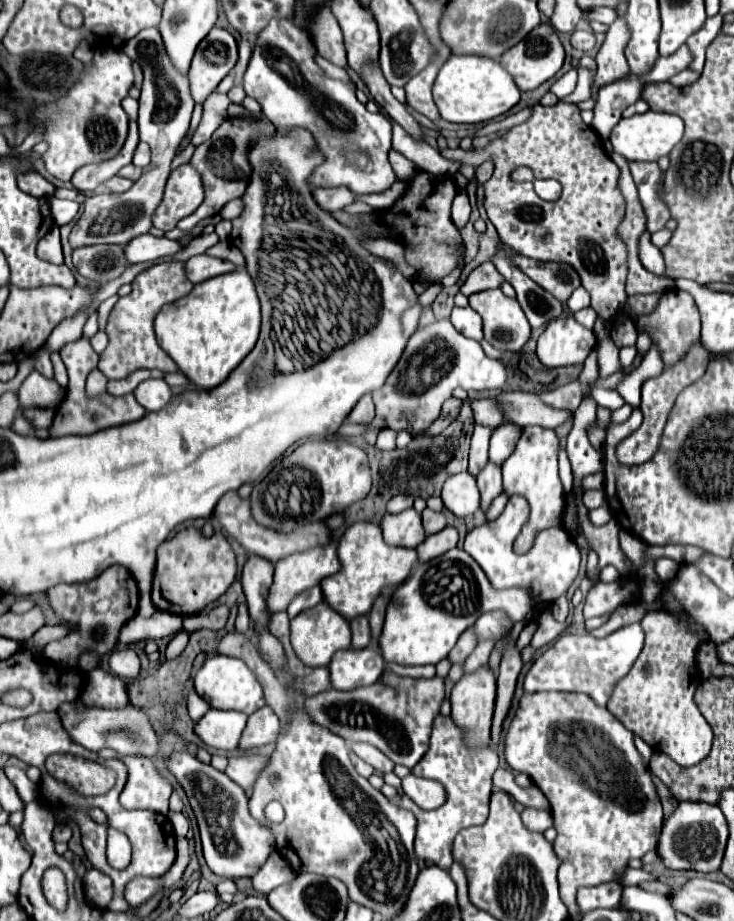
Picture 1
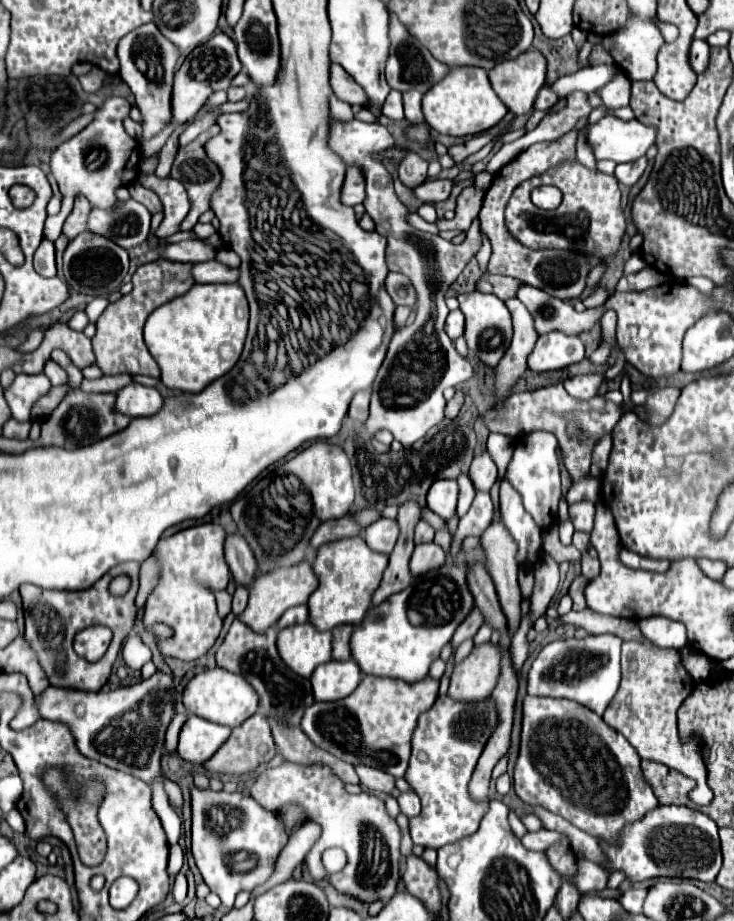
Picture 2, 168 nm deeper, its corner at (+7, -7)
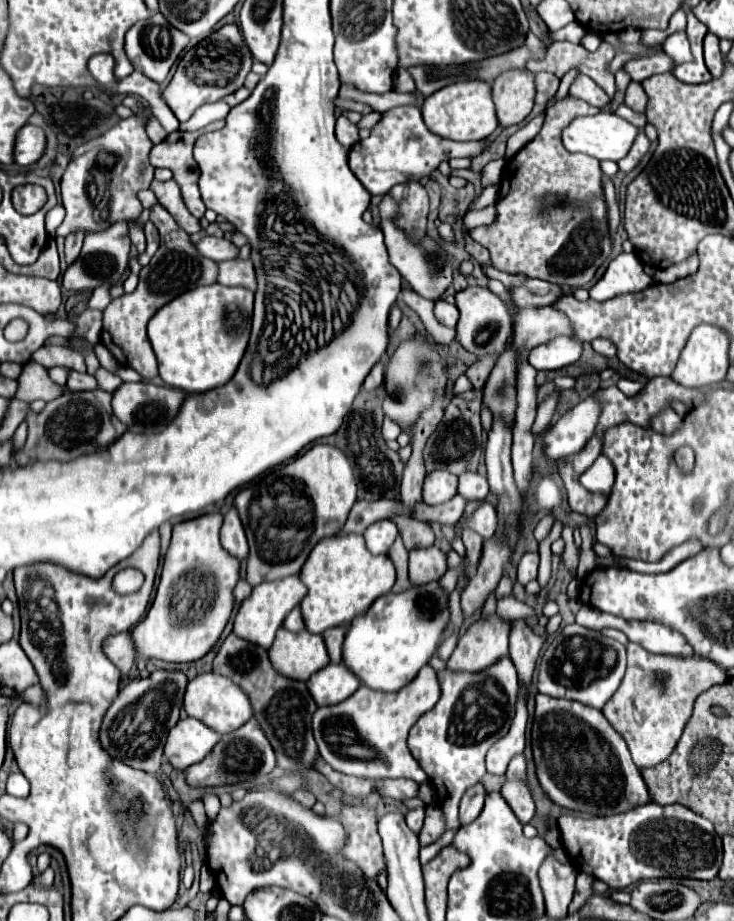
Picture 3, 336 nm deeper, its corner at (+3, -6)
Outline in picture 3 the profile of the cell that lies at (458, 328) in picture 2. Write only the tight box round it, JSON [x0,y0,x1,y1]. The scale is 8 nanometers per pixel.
[434,301,458,327]

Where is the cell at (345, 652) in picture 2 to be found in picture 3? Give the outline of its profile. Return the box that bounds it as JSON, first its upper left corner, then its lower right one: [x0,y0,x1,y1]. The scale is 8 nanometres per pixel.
[322,627,346,663]

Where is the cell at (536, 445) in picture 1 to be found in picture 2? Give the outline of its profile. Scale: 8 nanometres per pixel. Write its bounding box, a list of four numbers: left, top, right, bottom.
[506,430,560,530]

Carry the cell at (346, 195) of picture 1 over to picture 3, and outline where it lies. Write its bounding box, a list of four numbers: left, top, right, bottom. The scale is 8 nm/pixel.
[348,107,486,195]

